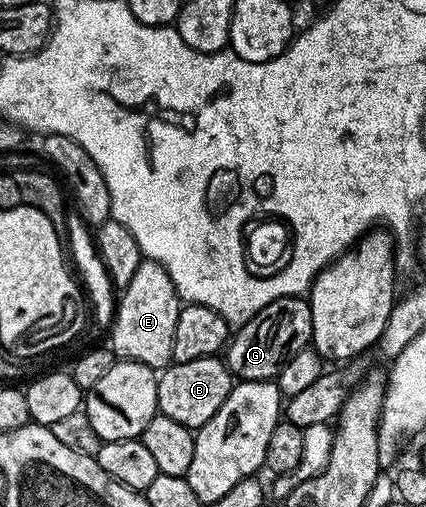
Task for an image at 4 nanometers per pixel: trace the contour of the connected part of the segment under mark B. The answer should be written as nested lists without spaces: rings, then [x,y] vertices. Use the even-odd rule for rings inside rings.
[[[218,356],[192,358],[192,362],[171,363],[157,373],[157,378],[158,412],[192,430],[205,426],[208,418],[212,418],[212,414],[216,414],[216,410],[224,406],[224,398],[228,398],[236,383],[225,359]]]

